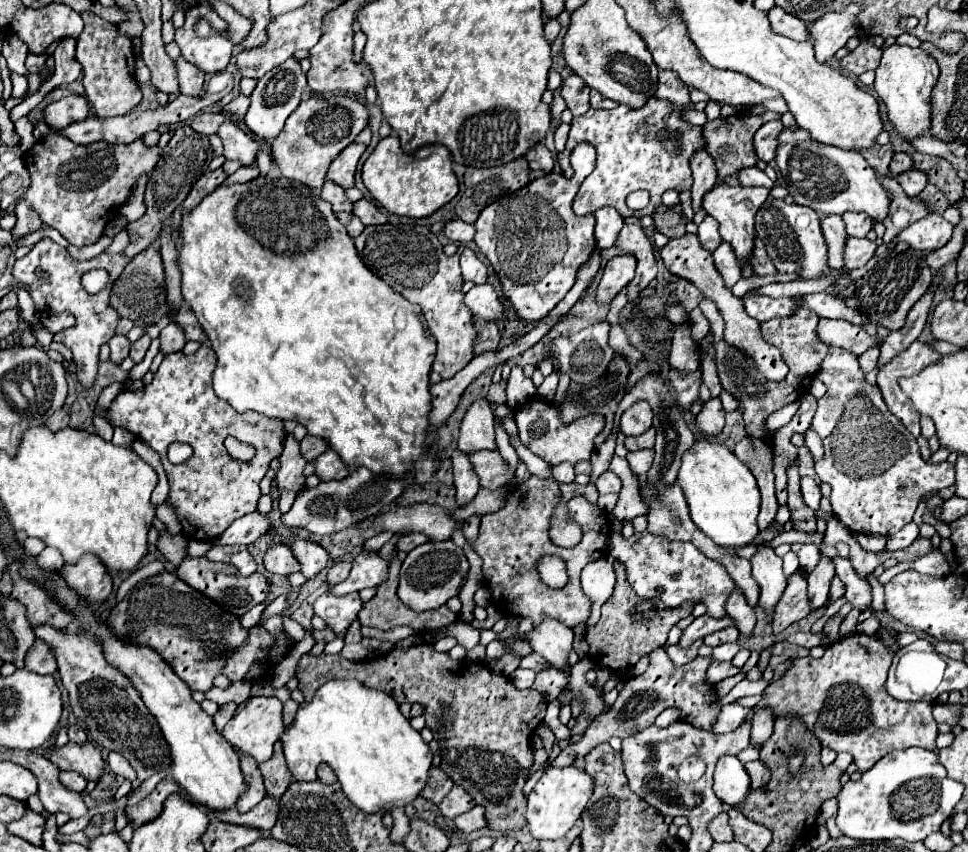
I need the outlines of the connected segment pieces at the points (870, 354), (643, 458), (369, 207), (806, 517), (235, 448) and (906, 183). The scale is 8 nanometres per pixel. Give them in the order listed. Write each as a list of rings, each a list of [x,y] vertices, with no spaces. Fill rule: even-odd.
[[[871,348],[871,350],[867,350],[865,354],[859,356],[859,364],[861,364],[865,374],[871,372],[877,366],[877,360],[879,360],[879,348]]]
[[[637,450],[627,454],[627,462],[635,476],[645,476],[653,464],[653,450]]]
[[[365,198],[359,200],[359,202],[355,202],[355,216],[359,216],[365,226],[389,222],[387,214],[383,214],[373,202],[369,202],[369,200],[365,200]]]
[[[793,462],[787,470],[789,474],[789,510],[791,510],[791,524],[793,530],[801,532],[815,532],[815,512],[803,502],[801,488],[799,488],[799,470],[797,462]]]
[[[229,436],[229,438],[225,440],[225,448],[227,448],[227,452],[229,452],[233,458],[243,460],[243,462],[247,462],[247,460],[251,460],[251,458],[255,456],[255,448],[253,448],[251,444],[243,444],[243,442],[239,442],[239,440],[233,438],[233,436]]]
[[[907,170],[899,174],[899,184],[903,186],[909,198],[915,198],[927,186],[927,174],[921,170]]]

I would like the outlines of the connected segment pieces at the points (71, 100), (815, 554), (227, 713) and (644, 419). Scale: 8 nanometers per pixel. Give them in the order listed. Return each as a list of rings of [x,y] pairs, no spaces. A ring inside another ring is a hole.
[[[67,96],[61,98],[57,102],[51,102],[45,110],[43,110],[43,122],[51,128],[51,130],[63,130],[65,126],[85,120],[87,116],[91,116],[89,104],[85,96]]]
[[[805,544],[805,546],[797,552],[797,556],[799,556],[799,564],[801,564],[801,568],[803,568],[805,572],[811,572],[811,570],[817,566],[817,562],[819,562],[819,550],[817,550],[813,544]]]
[[[229,702],[229,704],[219,706],[219,712],[213,716],[213,720],[215,720],[215,728],[217,728],[219,732],[221,732],[223,726],[231,720],[231,716],[235,714],[235,710],[237,710],[237,704],[235,704],[235,702]]]
[[[645,400],[635,402],[631,408],[627,408],[621,416],[621,432],[625,436],[639,436],[643,434],[647,428],[651,428],[651,406]]]

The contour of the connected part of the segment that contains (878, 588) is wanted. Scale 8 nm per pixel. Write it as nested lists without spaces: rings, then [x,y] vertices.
[[[873,574],[867,576],[867,582],[871,582],[871,588],[873,588],[873,612],[885,612],[883,586],[877,582],[877,578]]]

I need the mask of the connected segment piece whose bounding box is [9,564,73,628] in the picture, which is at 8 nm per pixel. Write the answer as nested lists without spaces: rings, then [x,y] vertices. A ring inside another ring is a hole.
[[[19,564],[9,566],[9,574],[13,580],[13,592],[11,598],[19,600],[27,608],[27,620],[31,624],[49,624],[53,628],[67,628],[67,624],[73,620],[71,614],[65,614],[59,610],[59,606],[47,596],[47,592],[33,582],[25,580],[19,574]]]

